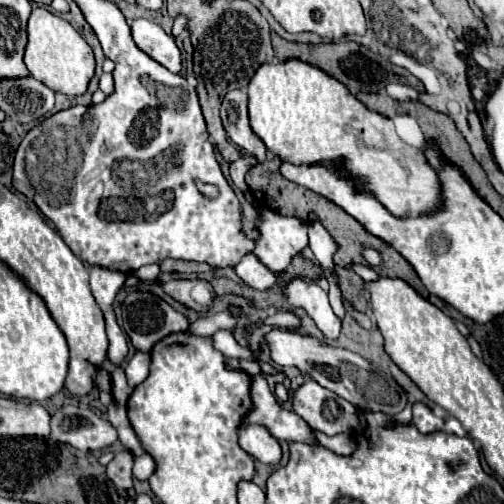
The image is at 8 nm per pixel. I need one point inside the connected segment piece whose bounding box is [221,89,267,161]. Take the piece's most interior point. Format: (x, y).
(234, 107)

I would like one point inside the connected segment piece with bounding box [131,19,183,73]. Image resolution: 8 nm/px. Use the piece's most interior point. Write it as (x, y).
(149, 37)

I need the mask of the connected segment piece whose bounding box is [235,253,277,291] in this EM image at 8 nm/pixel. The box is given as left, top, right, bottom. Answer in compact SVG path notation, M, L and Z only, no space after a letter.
M253 253L245 255L245 257L235 265L235 271L237 271L237 275L239 275L245 283L249 283L251 287L261 289L261 291L265 291L267 287L275 285L275 281L277 281L277 275L273 275Z

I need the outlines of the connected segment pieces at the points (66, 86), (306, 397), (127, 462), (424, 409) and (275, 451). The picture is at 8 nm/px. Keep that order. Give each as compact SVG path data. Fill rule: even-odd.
M35 7L29 17L27 33L29 33L29 43L25 49L25 65L29 73L53 91L59 91L69 97L83 95L89 87L89 81L95 75L95 57L93 57L93 49L71 27L71 23L67 23L65 19L43 7Z
M307 379L293 395L293 411L325 435L353 433L359 425L357 409L333 391Z
M129 451L117 453L115 459L107 465L107 477L117 488L129 490L133 488L133 455Z
M423 403L413 405L413 423L421 433L435 433L443 429L443 419L433 415L433 411Z
M245 425L239 431L239 445L257 461L267 465L277 465L283 457L281 445L263 425Z

